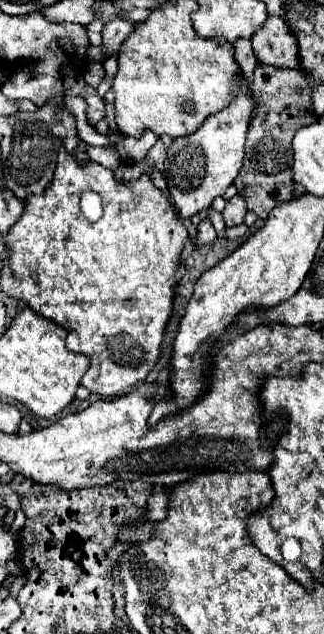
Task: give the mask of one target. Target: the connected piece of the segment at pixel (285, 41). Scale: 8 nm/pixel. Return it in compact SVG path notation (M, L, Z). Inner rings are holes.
M270 16L266 26L252 38L252 46L258 50L256 58L268 66L294 66L298 68L294 36L284 28L280 16Z

